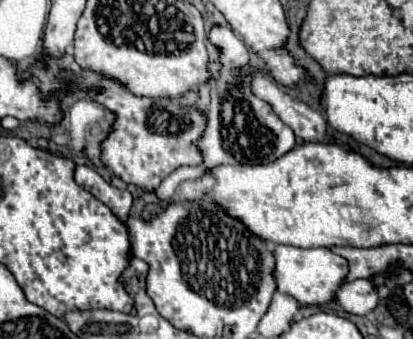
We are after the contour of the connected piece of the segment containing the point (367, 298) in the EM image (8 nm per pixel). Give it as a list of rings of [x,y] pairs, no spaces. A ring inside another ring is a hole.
[[[353,280],[339,286],[333,302],[337,302],[349,314],[365,316],[379,304],[379,292],[369,284],[369,280]]]

